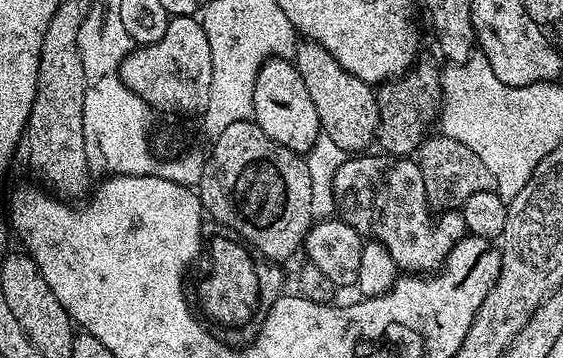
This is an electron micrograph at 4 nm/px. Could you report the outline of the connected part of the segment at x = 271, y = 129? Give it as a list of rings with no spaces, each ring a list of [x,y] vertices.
[[[275,58],[263,62],[261,70],[256,74],[256,88],[252,90],[252,106],[254,107],[252,119],[260,126],[260,130],[264,130],[264,134],[272,138],[272,142],[293,152],[307,153],[322,131],[320,118],[316,118],[316,106],[312,103],[300,74],[289,59]]]

